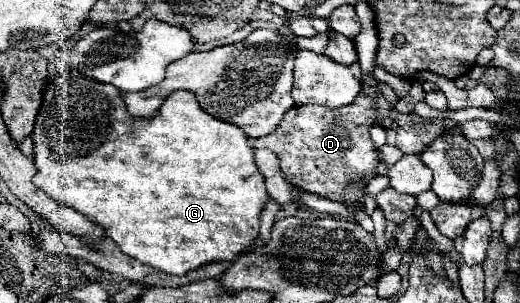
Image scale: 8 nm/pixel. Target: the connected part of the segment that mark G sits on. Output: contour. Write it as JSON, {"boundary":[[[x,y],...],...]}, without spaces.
{"boundary":[[[76,74],[70,78],[60,78],[60,76],[50,78],[48,76],[46,88],[42,92],[42,106],[40,106],[40,112],[36,114],[34,132],[30,138],[34,142],[34,156],[36,156],[34,164],[38,168],[38,174],[34,176],[34,184],[38,184],[38,188],[46,190],[46,194],[50,198],[58,198],[58,202],[64,202],[66,206],[74,208],[76,212],[84,214],[86,218],[90,218],[92,222],[102,226],[106,236],[110,236],[120,246],[120,250],[124,250],[132,258],[138,258],[140,262],[144,262],[152,268],[158,268],[166,274],[180,276],[188,270],[194,270],[194,268],[204,266],[214,260],[232,260],[236,254],[248,250],[254,244],[254,238],[258,238],[258,218],[260,218],[260,210],[264,208],[264,204],[268,200],[268,192],[264,186],[264,176],[258,172],[258,166],[254,162],[254,148],[248,146],[248,138],[242,130],[238,130],[236,126],[226,124],[222,120],[216,120],[214,116],[204,112],[198,106],[196,94],[192,94],[188,90],[172,92],[166,98],[166,102],[160,106],[156,116],[132,118],[124,104],[122,92],[118,92],[118,88],[114,88],[110,84],[94,82],[92,78],[86,78],[82,74]]]}

